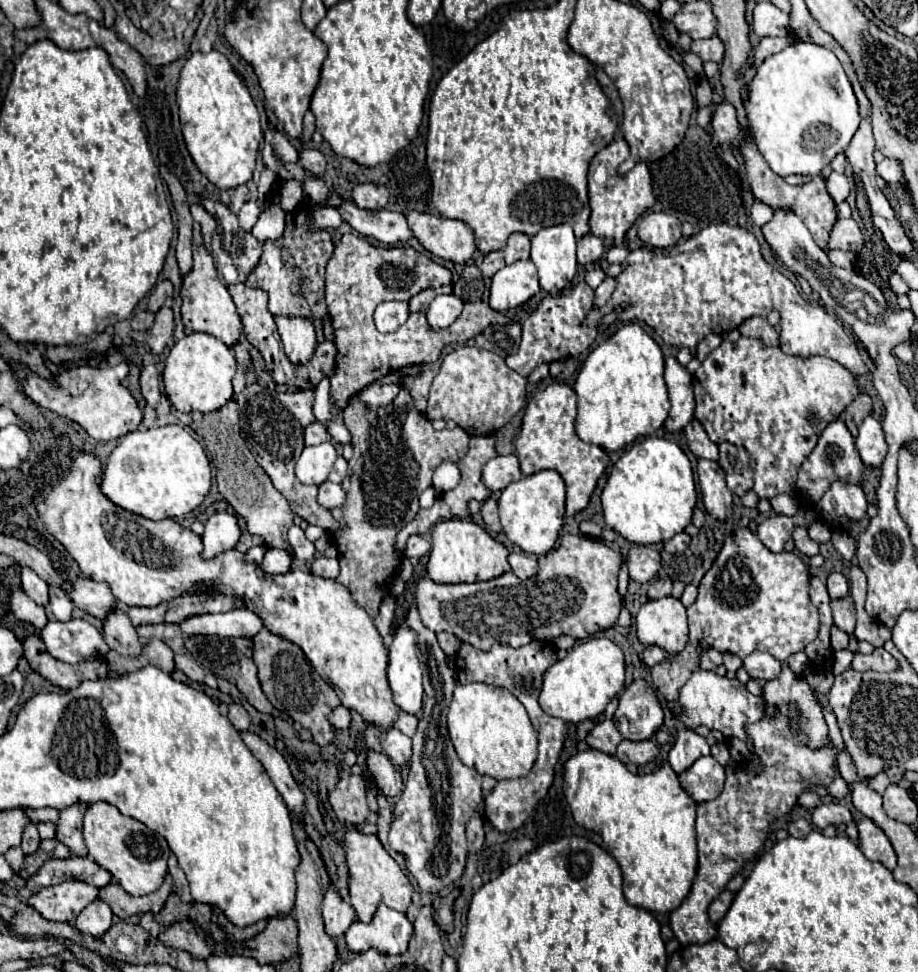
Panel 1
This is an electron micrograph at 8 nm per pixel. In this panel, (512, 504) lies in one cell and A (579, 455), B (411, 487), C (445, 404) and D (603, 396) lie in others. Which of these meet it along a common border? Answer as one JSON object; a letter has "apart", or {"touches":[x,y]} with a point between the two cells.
{"A":{"touches":[561,477]},"B":"apart","C":"apart","D":"apart"}

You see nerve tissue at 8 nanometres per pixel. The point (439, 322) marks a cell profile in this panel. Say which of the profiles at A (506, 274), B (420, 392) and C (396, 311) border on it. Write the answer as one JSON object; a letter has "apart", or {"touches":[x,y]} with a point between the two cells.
{"A":"apart","B":"apart","C":"apart"}

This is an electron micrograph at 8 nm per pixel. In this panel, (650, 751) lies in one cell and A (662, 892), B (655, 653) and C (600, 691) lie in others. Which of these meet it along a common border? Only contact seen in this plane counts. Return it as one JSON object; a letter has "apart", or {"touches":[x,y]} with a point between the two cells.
{"A":{"touches":[619,760]},"B":"apart","C":"apart"}

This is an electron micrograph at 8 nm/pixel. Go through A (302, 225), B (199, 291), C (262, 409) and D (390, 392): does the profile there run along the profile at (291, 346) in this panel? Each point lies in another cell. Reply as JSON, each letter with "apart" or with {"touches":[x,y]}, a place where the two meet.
{"A":{"touches":[296,316]},"B":"apart","C":"apart","D":"apart"}

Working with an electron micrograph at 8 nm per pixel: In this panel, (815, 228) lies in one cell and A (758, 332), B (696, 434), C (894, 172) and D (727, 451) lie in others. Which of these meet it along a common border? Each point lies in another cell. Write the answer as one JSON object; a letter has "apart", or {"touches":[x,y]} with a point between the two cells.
{"A":"apart","B":"apart","C":"apart","D":"apart"}

